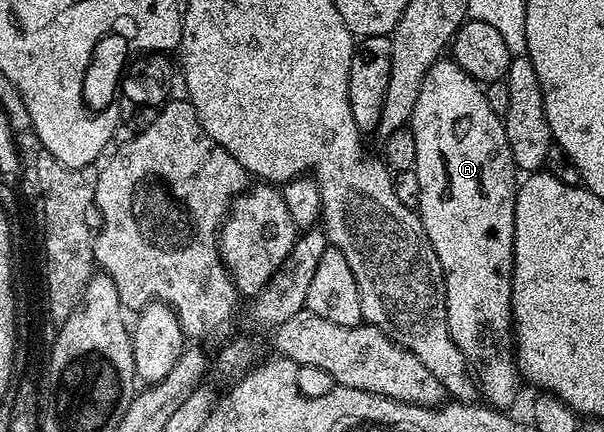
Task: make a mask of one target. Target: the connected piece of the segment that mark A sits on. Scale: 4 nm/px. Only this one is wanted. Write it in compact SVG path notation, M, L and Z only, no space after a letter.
M438 60L419 88L411 129L415 136L415 169L421 189L419 213L442 264L447 328L450 329L451 340L461 349L471 367L480 393L483 398L485 396L484 401L494 408L509 408L505 406L516 400L519 383L513 351L513 241L519 171L513 163L502 115L491 112L482 83L463 72L457 62Z

